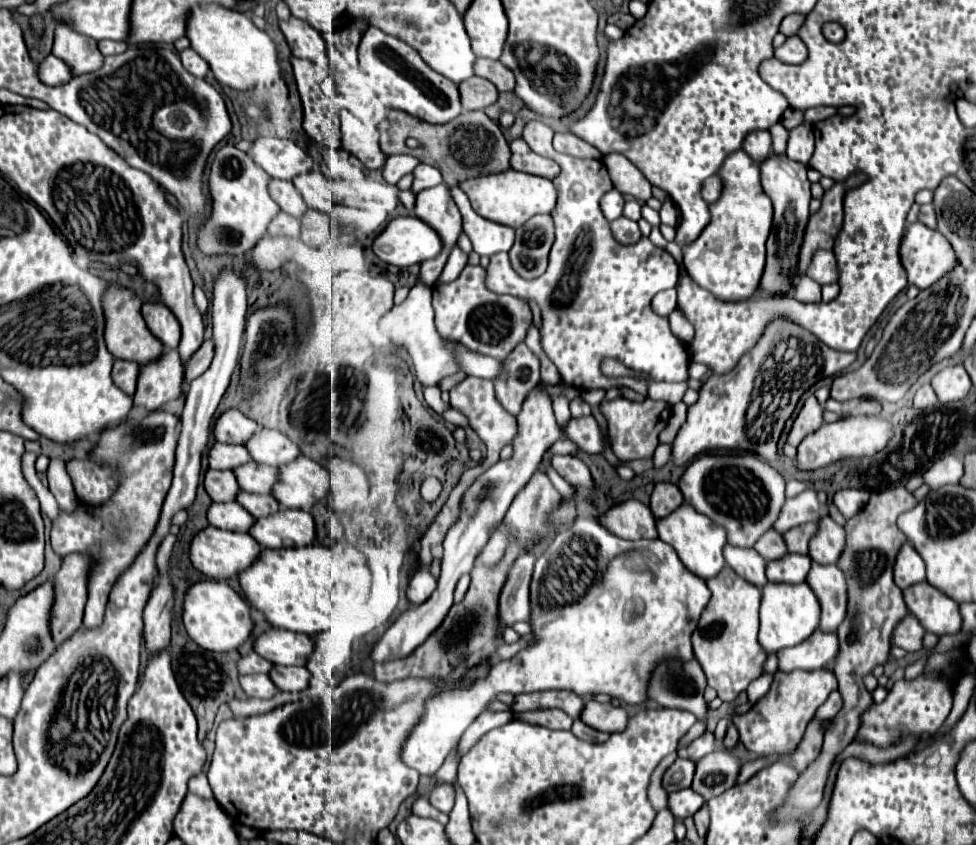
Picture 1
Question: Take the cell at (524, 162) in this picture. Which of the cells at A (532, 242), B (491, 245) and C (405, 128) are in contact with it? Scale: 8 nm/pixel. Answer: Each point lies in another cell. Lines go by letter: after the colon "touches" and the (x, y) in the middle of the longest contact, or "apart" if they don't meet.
A: apart
B: apart
C: touches (510, 155)

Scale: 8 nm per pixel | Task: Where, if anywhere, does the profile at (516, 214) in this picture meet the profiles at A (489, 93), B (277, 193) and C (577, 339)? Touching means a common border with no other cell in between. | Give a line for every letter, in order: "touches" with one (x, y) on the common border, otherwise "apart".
A: apart
B: apart
C: touches (556, 195)

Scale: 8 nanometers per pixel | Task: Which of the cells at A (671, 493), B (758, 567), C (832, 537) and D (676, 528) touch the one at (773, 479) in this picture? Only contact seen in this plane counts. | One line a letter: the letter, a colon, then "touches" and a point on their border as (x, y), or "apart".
A: touches (681, 492)
B: touches (739, 546)
C: apart
D: touches (709, 518)

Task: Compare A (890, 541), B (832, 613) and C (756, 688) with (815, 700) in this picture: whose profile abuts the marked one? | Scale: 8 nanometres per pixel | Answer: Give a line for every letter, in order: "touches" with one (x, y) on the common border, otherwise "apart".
A: touches (835, 677)
B: apart
C: touches (767, 691)

